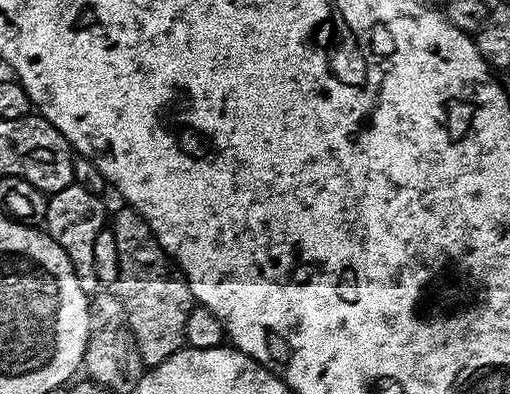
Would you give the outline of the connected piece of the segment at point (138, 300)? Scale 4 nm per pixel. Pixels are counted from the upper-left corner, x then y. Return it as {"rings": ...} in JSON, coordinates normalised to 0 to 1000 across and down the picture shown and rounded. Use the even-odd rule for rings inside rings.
{"rings":[[[237,523],[224,548],[220,541],[218,579],[220,569],[222,619],[229,627],[229,701],[237,708],[239,726],[245,728],[245,794],[276,901],[276,921],[284,929],[318,924],[322,914],[335,909],[335,898],[365,881],[363,830],[367,827],[367,797],[382,777],[378,749],[371,723],[363,718],[363,703],[335,678],[331,642],[300,602],[300,586],[294,584],[292,569],[267,533],[251,523]]]}

